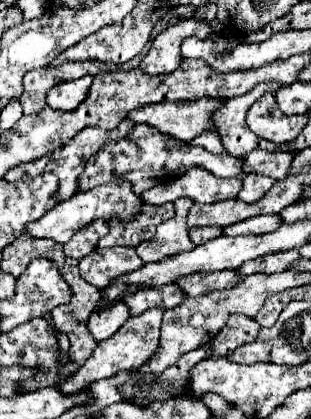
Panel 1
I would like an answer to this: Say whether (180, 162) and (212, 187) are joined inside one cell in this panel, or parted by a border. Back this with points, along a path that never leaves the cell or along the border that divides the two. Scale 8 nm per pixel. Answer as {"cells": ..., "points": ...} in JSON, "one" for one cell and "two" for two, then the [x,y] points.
{"cells":"two","points":[[151,189],[158,184],[183,175],[183,173],[195,167],[205,168],[218,178],[236,177],[243,179]]}

